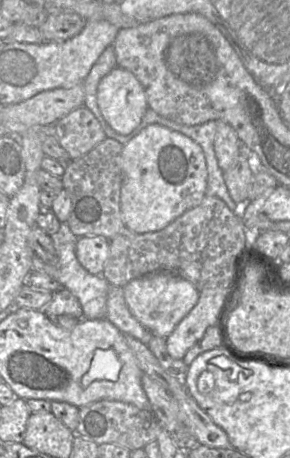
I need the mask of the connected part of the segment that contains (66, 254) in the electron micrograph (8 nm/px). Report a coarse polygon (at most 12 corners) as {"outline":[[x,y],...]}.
{"outline":[[75,240],[56,245],[42,271],[80,302],[84,319],[103,319],[110,283],[78,261]]}

